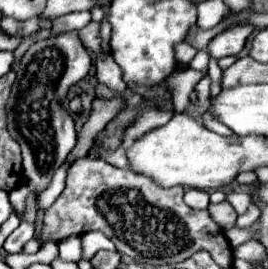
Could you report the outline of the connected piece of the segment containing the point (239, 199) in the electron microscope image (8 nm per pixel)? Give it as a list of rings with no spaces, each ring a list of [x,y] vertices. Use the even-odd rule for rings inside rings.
[[[228,193],[228,203],[236,209],[238,215],[242,215],[242,213],[248,211],[252,199],[250,199],[248,193]]]

